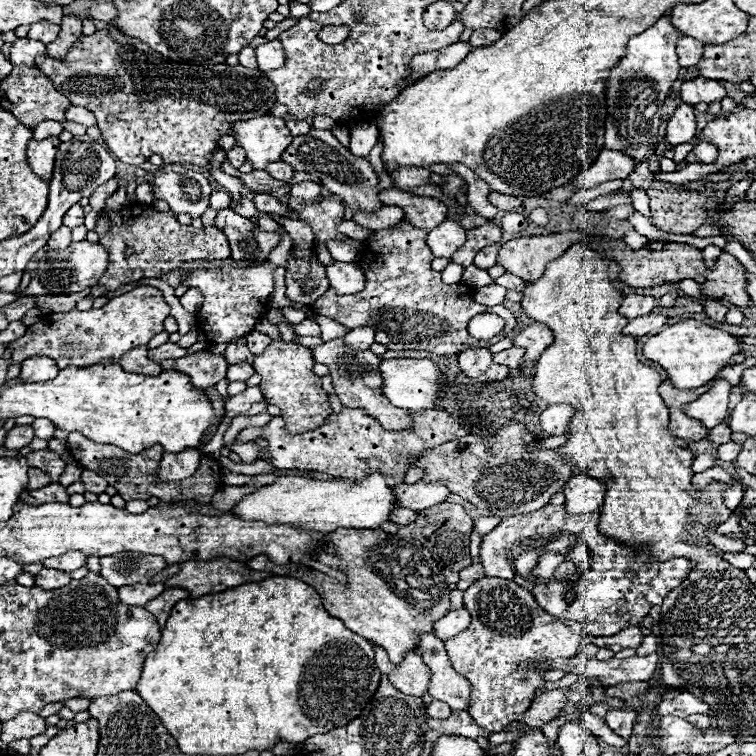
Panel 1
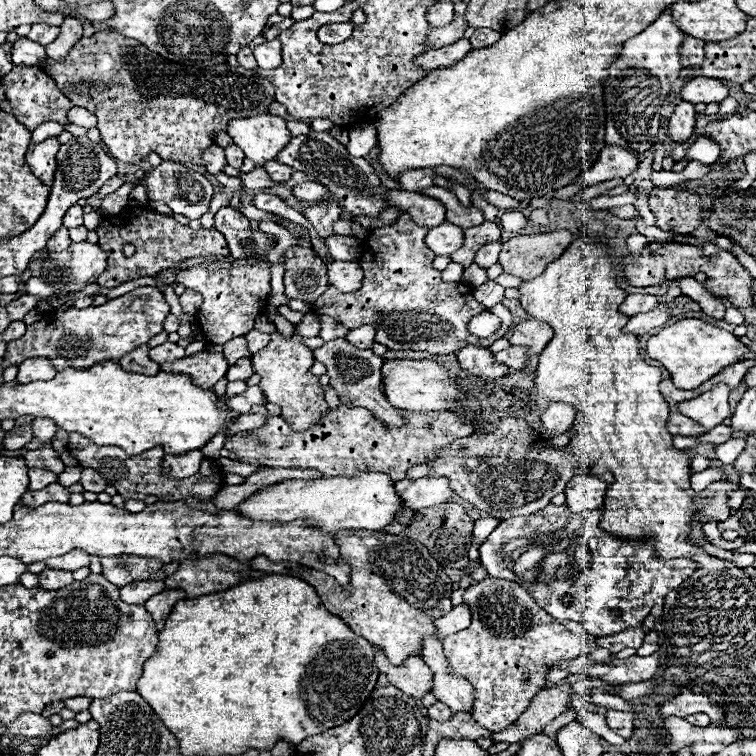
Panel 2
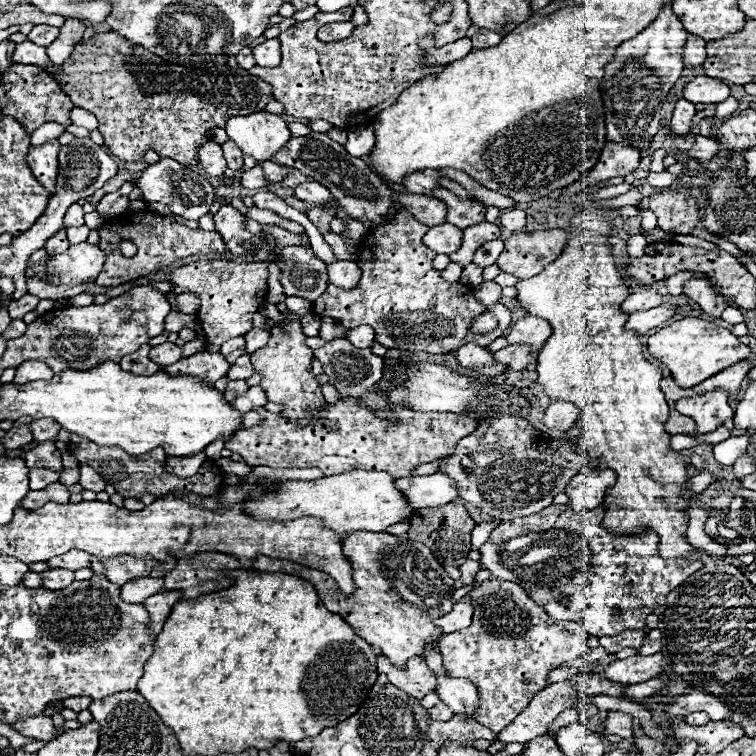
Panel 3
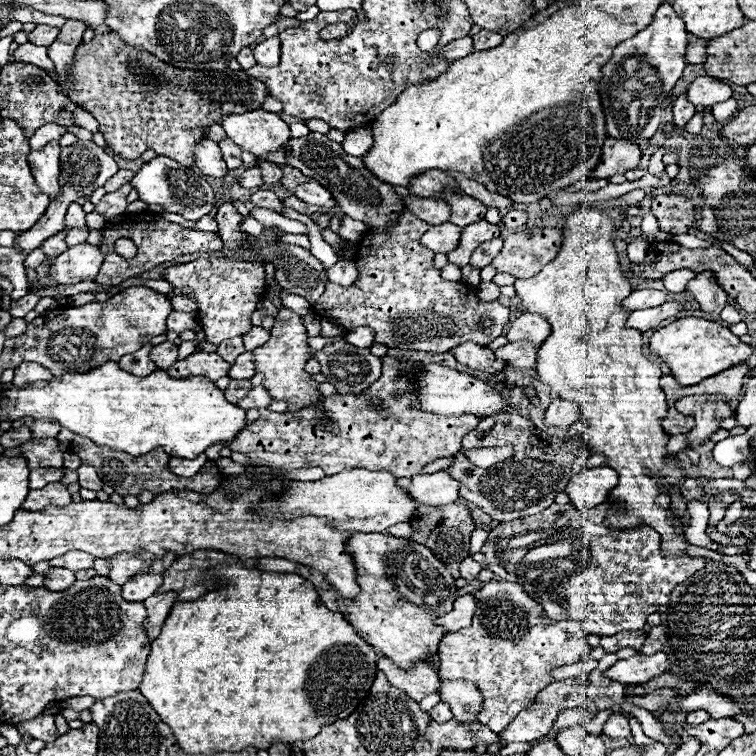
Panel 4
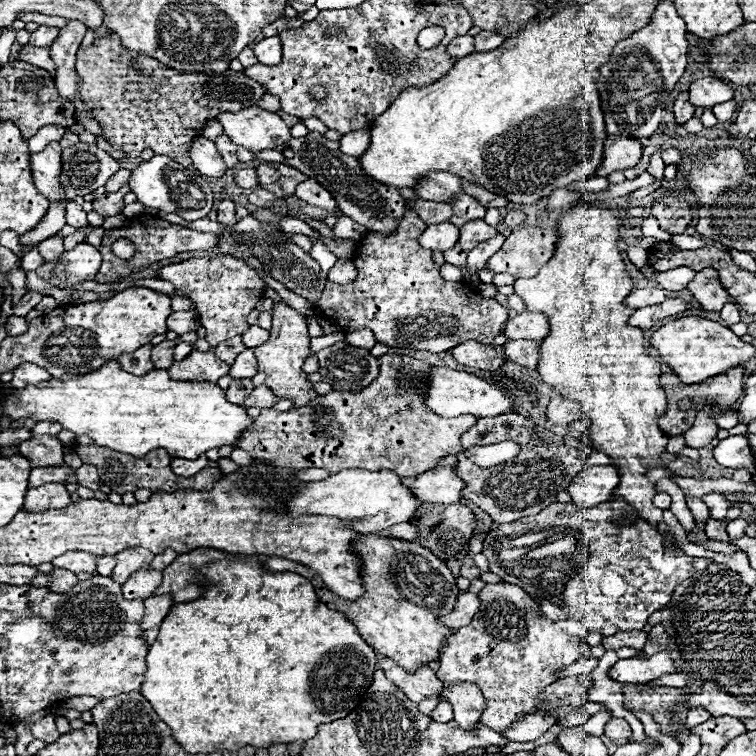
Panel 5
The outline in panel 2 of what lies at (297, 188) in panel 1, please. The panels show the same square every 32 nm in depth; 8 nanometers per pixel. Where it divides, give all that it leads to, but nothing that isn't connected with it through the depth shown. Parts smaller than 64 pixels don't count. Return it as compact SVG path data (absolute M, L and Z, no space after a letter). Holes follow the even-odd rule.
M302 182L298 186L294 186L294 192L292 192L298 200L306 200L306 202L320 202L328 196L328 190L318 184L318 182Z

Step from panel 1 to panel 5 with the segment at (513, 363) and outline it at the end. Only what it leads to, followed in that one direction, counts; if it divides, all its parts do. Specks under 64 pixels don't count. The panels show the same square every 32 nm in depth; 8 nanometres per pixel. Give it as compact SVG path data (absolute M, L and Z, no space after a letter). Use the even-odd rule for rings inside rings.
M512 340L502 346L502 356L504 360L510 360L518 366L524 368L536 368L538 366L538 342L530 340Z

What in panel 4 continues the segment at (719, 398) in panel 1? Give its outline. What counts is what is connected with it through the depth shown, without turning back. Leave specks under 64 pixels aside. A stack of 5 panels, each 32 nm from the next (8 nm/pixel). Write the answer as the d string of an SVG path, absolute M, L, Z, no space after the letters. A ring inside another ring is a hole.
M704 394L702 398L680 398L676 402L676 408L682 414L694 416L696 420L694 430L688 434L692 446L706 444L706 438L720 428L720 422L734 414L722 394Z

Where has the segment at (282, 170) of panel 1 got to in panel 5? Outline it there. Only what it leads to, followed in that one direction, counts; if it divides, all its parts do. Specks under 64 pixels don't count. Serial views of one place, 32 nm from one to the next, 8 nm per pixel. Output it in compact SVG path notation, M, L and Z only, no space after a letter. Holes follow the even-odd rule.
M262 162L258 166L258 178L260 178L260 184L274 184L280 178L280 172L276 168L272 168L270 164Z

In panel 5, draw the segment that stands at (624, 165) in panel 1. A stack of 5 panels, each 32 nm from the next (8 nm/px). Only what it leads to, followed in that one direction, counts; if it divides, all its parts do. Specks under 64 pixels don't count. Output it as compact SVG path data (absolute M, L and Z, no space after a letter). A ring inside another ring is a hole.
M608 136L604 140L604 160L600 164L600 168L596 170L594 176L600 176L600 178L606 178L614 172L624 172L626 168L634 168L642 158L642 144L640 140L636 138L628 138L628 136Z

